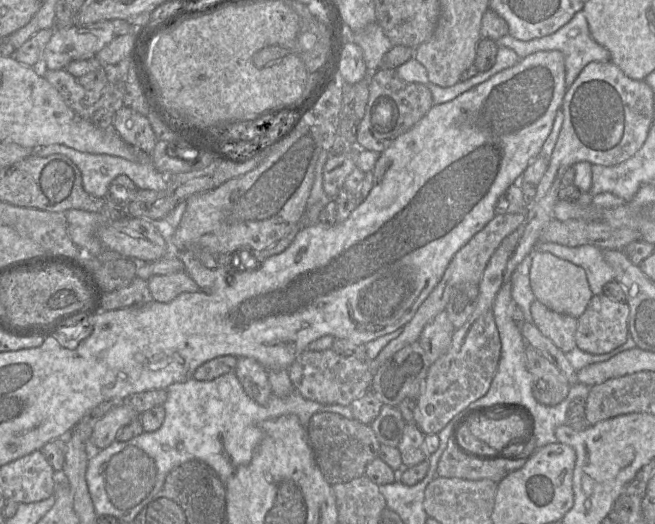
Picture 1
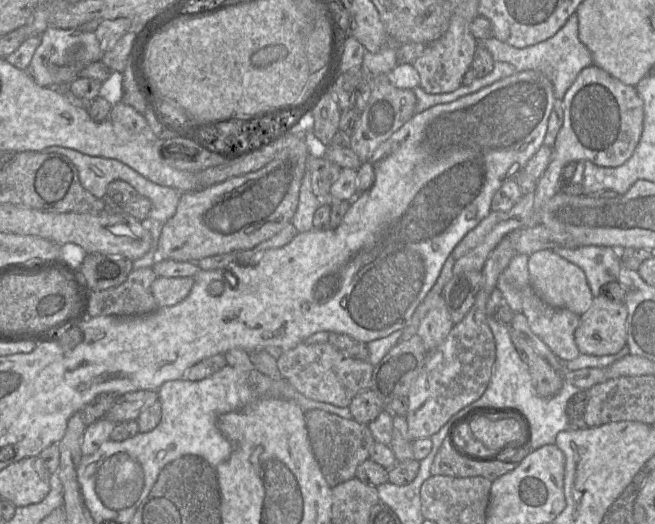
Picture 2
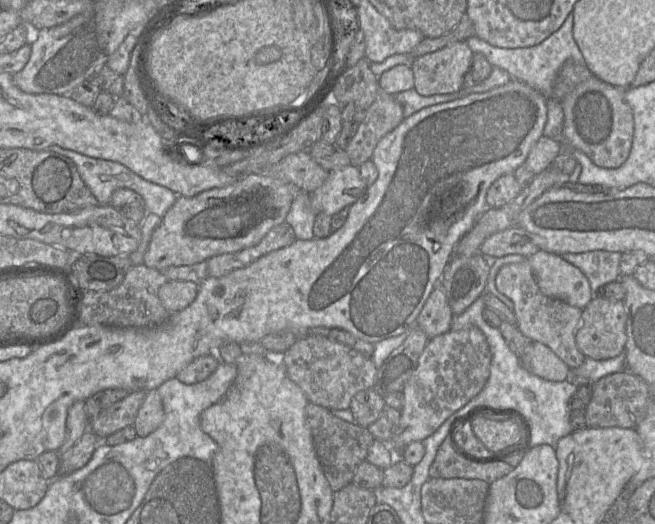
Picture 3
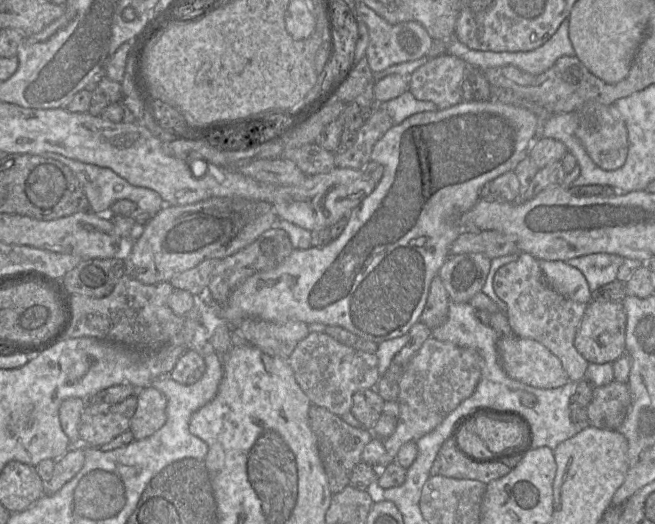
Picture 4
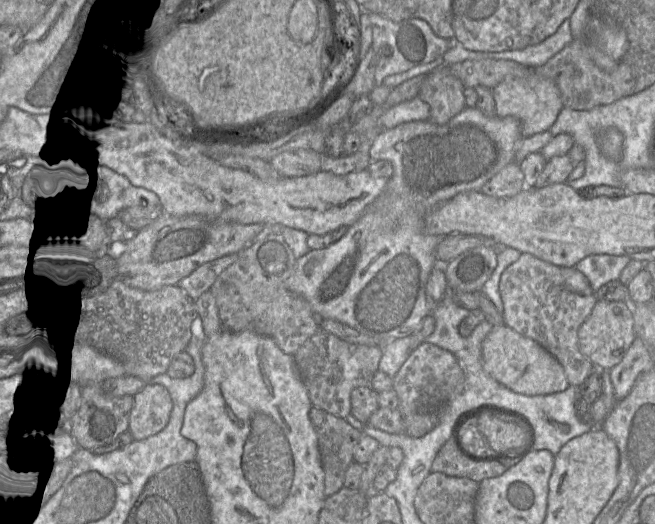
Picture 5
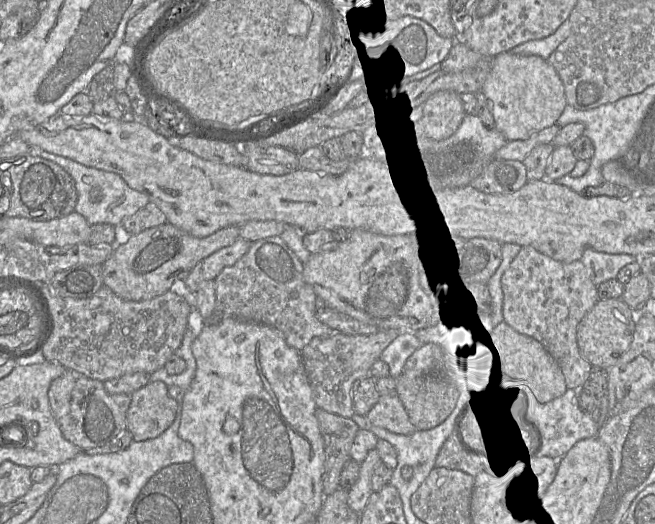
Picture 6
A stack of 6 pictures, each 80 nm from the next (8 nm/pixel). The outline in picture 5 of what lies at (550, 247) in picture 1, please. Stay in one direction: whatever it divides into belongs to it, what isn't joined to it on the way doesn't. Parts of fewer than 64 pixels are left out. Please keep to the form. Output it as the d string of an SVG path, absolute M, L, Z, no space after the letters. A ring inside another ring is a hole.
M594 254L580 260L575 268L586 276L592 290L596 291L609 281L619 279L630 260L628 256Z

